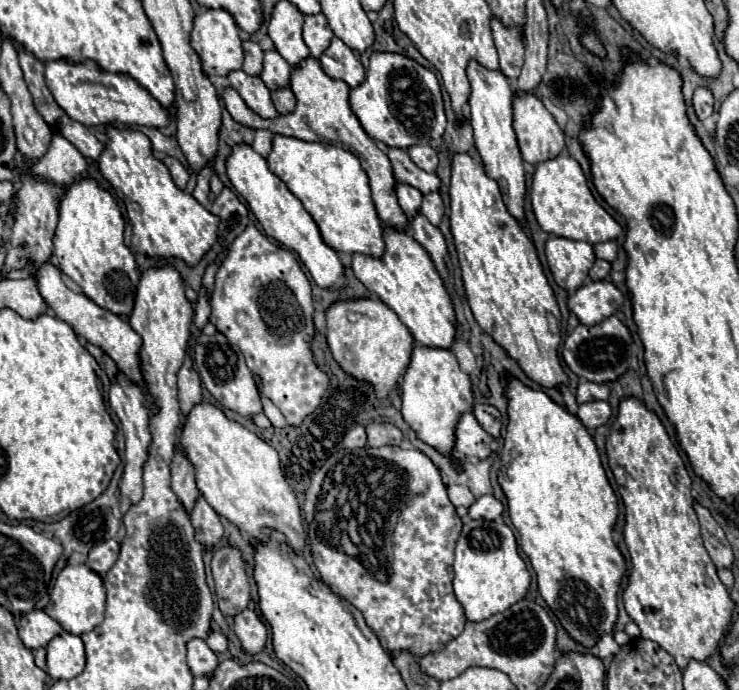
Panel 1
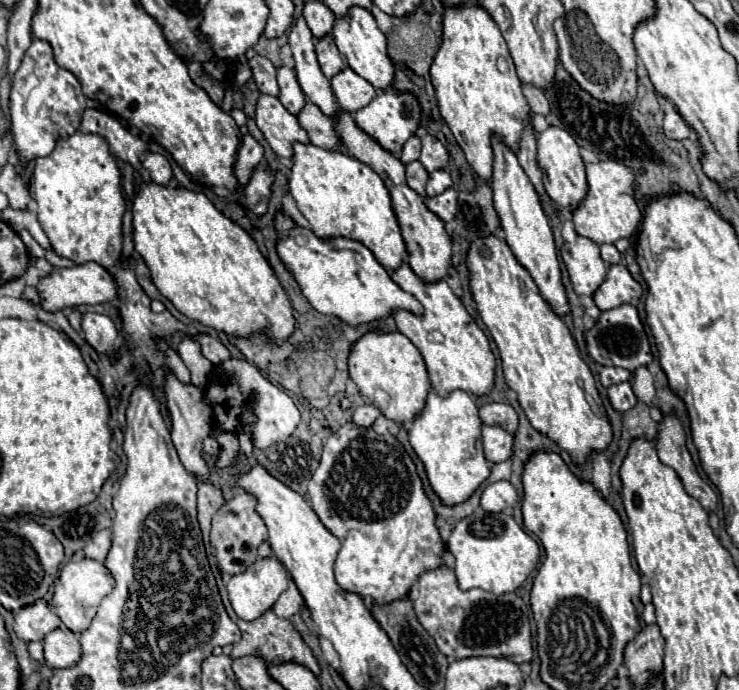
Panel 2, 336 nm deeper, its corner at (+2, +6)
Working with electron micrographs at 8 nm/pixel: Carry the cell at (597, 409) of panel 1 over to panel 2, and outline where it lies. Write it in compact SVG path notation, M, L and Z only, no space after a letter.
M628 381L610 387L608 397L610 397L610 403L612 403L612 407L616 411L628 411L638 403L638 399L636 399L636 395L632 391L632 385Z

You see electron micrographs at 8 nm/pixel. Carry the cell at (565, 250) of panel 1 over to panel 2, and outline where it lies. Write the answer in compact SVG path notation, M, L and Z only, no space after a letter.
M578 237L574 243L564 243L560 253L574 291L592 297L606 279L606 263L600 257L600 247L588 237Z

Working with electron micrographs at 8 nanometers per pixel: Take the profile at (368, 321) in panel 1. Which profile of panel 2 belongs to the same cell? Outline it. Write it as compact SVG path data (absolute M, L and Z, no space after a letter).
M366 333L356 345L348 361L350 377L358 385L360 393L376 405L386 419L398 425L414 421L426 405L430 391L430 379L420 351L402 333Z

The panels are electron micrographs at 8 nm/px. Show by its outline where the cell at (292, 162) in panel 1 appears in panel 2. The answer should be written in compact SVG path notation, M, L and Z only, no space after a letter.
M294 143L294 167L290 169L290 193L310 221L310 227L320 239L346 237L366 245L386 269L398 269L408 257L406 243L402 241L400 225L392 209L390 193L366 163L348 157L340 151L326 151L316 145Z

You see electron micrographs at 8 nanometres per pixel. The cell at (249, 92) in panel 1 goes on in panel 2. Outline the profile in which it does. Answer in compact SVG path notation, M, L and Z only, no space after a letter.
M264 93L260 95L256 105L256 123L270 147L280 157L292 159L294 143L310 143L308 133L298 123L298 117L288 113L278 101L278 97Z

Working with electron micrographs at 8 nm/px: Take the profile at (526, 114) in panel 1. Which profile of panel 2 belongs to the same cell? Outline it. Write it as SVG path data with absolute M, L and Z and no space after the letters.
M548 127L546 131L542 131L538 135L538 163L544 171L544 187L550 199L558 207L576 211L588 193L588 183L586 183L586 169L580 157L580 149L576 141L570 137L570 133L558 127Z

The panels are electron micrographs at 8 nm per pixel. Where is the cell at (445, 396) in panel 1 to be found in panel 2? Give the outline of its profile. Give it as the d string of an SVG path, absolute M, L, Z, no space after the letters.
M430 391L424 411L412 423L410 445L424 463L434 493L448 507L464 503L490 475L482 453L482 421L474 399L466 391L454 391L448 397Z

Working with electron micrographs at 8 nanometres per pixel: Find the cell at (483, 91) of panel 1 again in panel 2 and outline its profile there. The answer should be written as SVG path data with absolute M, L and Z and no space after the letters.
M494 137L492 147L494 147L494 175L492 175L494 207L500 215L502 229L506 233L506 243L512 249L518 263L530 273L530 277L538 285L540 295L550 305L550 309L558 317L564 317L570 313L570 303L568 303L568 297L566 297L566 291L562 285L562 271L560 271L560 263L558 263L558 255L556 255L550 221L548 221L546 213L542 211L540 199L534 191L534 185L522 171L516 155L498 137Z

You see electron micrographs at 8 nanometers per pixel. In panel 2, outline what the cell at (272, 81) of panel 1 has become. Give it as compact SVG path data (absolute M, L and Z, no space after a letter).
M280 67L278 69L278 85L280 85L280 103L294 115L298 115L302 111L302 107L306 105L306 95L296 79L296 73L288 67Z

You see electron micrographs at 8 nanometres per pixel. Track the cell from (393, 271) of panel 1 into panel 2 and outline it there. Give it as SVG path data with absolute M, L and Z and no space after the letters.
M406 263L400 269L390 271L390 275L404 291L412 293L424 307L424 317L418 317L408 311L396 311L394 319L398 331L404 333L422 353L434 391L440 397L448 397L456 389L468 391L474 397L488 395L494 387L494 369L496 369L490 343L484 331L468 315L462 301L446 285L446 281L422 283Z

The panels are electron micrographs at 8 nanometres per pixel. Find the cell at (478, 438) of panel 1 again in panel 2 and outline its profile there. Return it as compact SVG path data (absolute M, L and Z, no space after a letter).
M482 427L482 443L484 455L490 463L500 463L512 457L512 435L506 433L502 427Z

